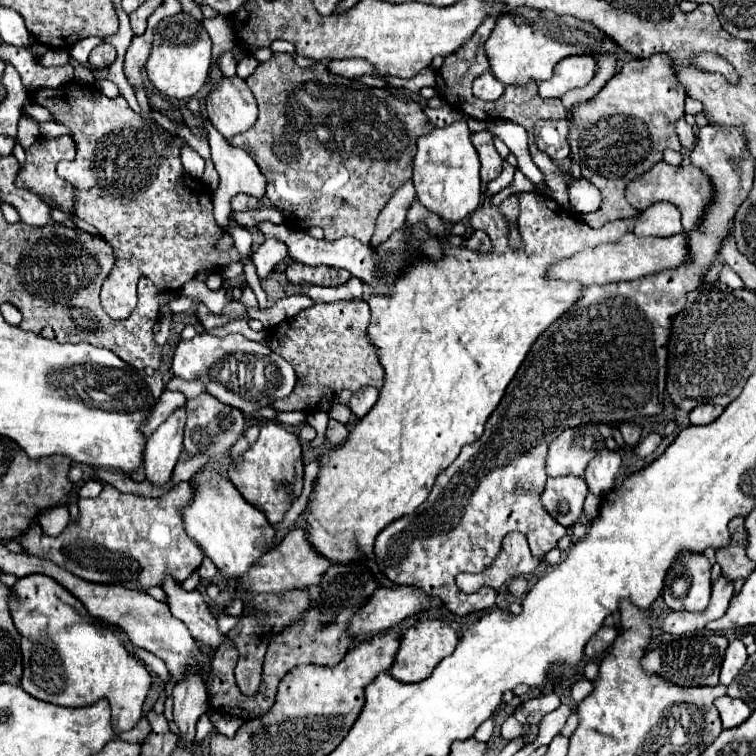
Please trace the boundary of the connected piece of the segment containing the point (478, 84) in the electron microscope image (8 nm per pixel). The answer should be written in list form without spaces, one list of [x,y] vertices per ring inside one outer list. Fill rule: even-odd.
[[[492,71],[482,73],[474,81],[474,95],[482,101],[496,101],[504,93],[504,89],[506,89],[506,85],[502,81],[498,81],[498,77]]]

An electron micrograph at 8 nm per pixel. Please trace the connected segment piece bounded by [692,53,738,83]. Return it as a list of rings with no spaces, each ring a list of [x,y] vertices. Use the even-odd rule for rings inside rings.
[[[700,53],[700,55],[692,55],[694,59],[694,67],[702,69],[702,71],[710,71],[710,73],[720,73],[726,77],[728,83],[738,83],[738,73],[734,67],[730,67],[730,63],[718,55],[718,53]]]

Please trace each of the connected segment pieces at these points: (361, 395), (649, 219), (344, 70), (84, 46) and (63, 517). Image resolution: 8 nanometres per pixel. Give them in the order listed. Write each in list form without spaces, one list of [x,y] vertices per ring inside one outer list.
[[[362,387],[362,389],[358,389],[354,393],[354,399],[350,399],[348,405],[350,405],[350,409],[352,409],[354,415],[364,417],[376,405],[378,395],[380,395],[380,391],[376,387]]]
[[[656,203],[642,211],[636,219],[634,235],[638,237],[668,237],[682,231],[680,211],[670,203]]]
[[[346,59],[346,61],[330,61],[328,69],[336,75],[348,77],[348,79],[358,79],[366,73],[374,73],[374,67],[366,63],[364,59]]]
[[[91,36],[77,41],[70,49],[70,56],[81,64],[88,61],[90,51],[100,43],[104,43],[101,37]]]
[[[58,505],[58,507],[52,507],[50,511],[44,511],[38,517],[38,523],[42,525],[42,529],[46,529],[48,535],[58,535],[66,527],[68,519],[70,519],[68,507],[66,505]]]

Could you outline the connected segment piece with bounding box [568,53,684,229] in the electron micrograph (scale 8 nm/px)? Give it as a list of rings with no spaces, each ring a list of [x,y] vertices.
[[[656,53],[648,59],[634,59],[634,61],[624,63],[622,69],[604,85],[604,89],[590,103],[574,107],[572,129],[568,135],[568,141],[572,147],[570,157],[580,163],[582,175],[602,191],[600,209],[594,213],[582,215],[584,223],[598,229],[610,221],[636,219],[640,215],[640,209],[632,207],[626,201],[624,191],[630,181],[634,181],[638,175],[646,173],[650,167],[662,161],[664,149],[668,147],[674,151],[682,149],[678,135],[674,131],[680,117],[684,117],[684,87],[678,81],[678,73],[674,69],[674,63],[670,61],[670,55],[662,55],[662,53]]]

